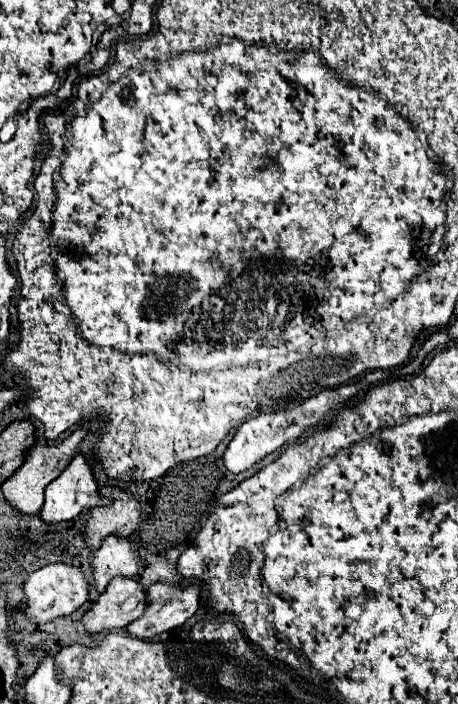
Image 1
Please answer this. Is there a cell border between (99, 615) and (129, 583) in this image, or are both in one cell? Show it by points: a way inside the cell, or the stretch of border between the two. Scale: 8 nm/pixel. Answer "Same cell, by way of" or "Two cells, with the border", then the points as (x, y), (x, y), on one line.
Same cell, by way of (110, 596)

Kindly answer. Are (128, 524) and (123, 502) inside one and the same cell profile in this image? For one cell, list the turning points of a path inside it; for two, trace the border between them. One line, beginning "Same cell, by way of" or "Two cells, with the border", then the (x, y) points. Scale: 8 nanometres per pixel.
Same cell, by way of (125, 513)

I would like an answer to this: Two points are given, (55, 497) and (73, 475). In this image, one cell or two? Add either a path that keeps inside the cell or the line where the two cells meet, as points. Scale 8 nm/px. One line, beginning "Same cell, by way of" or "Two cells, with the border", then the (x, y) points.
Same cell, by way of (64, 486)

